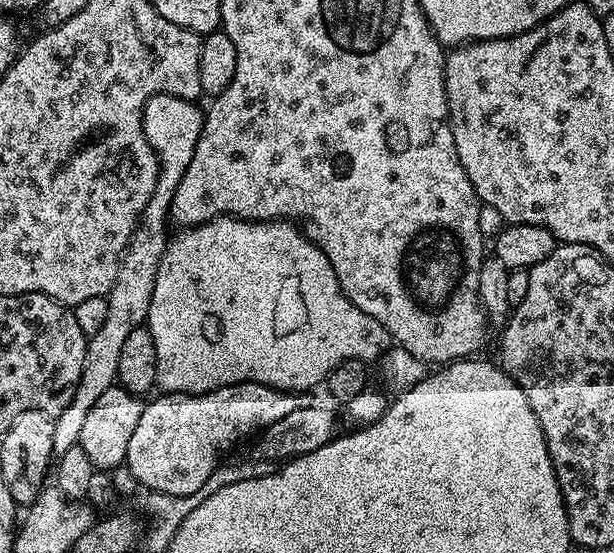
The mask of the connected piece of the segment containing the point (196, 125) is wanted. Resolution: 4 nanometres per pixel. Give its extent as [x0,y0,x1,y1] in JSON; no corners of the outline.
[54,93,203,453]

